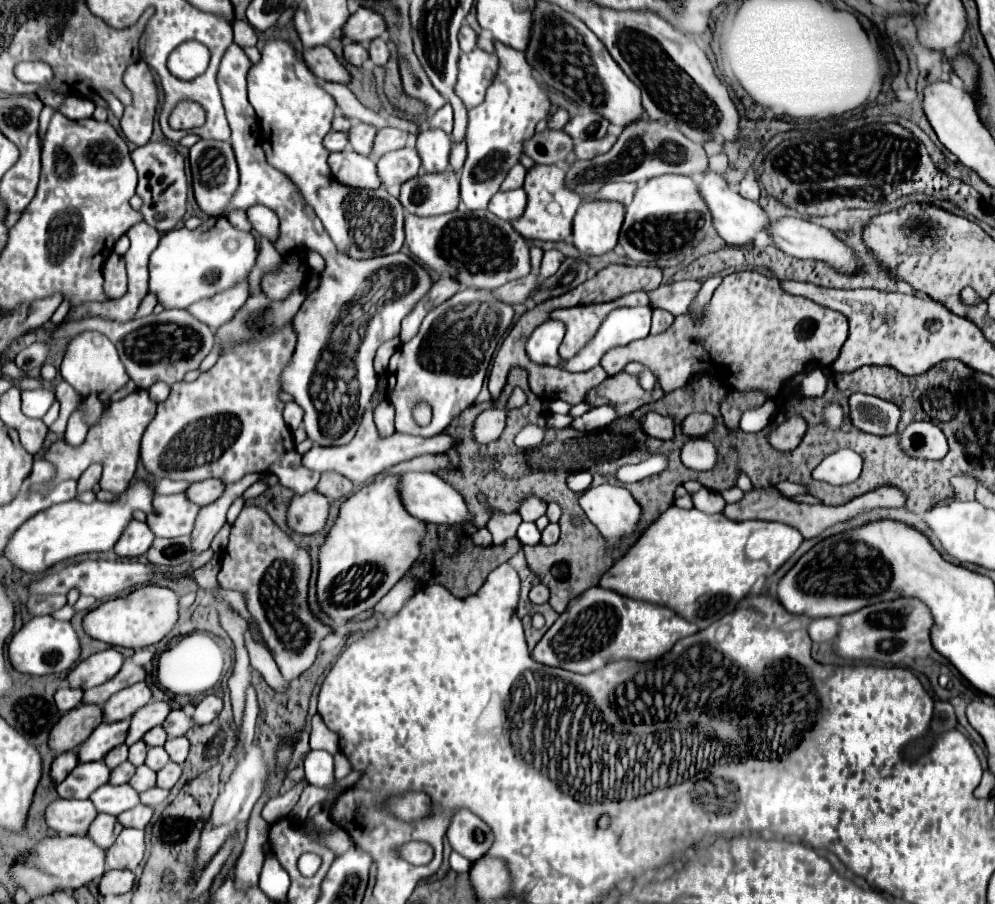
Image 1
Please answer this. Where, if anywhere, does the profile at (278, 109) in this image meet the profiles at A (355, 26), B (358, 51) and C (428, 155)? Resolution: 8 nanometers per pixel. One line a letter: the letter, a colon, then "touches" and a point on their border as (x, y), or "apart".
A: apart
B: apart
C: apart

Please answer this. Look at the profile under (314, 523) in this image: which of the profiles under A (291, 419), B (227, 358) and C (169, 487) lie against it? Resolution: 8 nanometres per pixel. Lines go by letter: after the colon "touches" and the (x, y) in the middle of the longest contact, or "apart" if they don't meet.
A: apart
B: touches (305, 492)
C: apart

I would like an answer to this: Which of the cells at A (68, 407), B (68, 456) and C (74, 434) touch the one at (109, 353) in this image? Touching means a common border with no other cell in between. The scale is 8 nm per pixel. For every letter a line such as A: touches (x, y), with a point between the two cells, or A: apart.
A: touches (75, 391)
B: touches (102, 415)
C: touches (84, 416)

